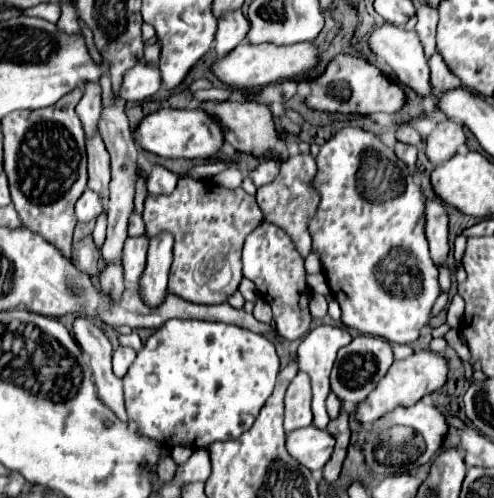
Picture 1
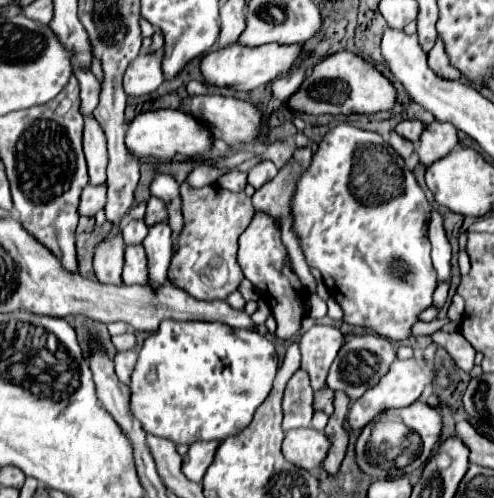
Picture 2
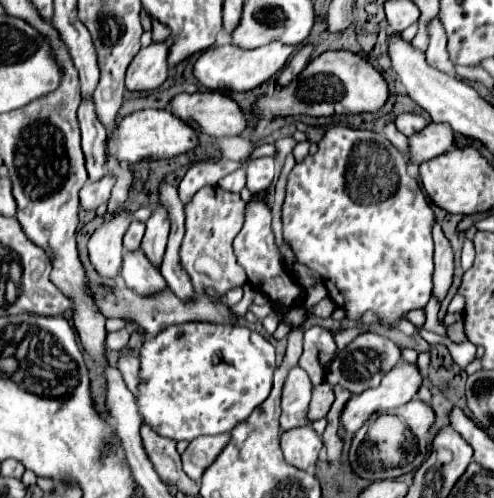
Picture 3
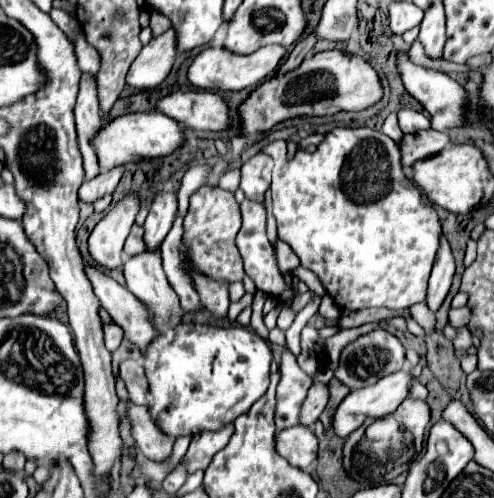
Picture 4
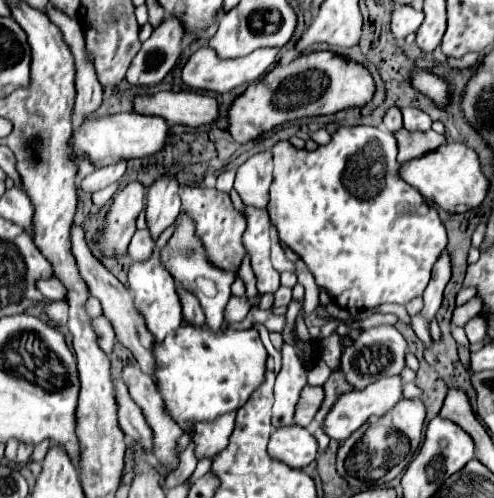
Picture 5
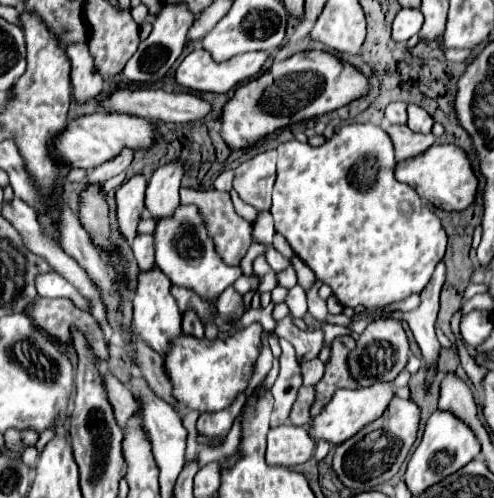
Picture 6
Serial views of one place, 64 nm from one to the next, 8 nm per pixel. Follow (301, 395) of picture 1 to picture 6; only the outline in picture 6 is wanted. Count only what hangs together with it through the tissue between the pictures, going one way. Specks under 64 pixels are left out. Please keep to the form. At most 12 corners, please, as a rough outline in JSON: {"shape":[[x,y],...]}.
{"shape":[[280,340],[280,374],[272,386],[270,426],[288,424],[302,386],[300,364],[288,340]]}

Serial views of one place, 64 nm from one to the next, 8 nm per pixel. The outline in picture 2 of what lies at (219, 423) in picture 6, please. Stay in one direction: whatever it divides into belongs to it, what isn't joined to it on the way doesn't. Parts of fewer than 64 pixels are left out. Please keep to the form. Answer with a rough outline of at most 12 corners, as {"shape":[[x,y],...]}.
{"shape":[[218,440],[190,444],[182,472],[200,482],[212,464]]}

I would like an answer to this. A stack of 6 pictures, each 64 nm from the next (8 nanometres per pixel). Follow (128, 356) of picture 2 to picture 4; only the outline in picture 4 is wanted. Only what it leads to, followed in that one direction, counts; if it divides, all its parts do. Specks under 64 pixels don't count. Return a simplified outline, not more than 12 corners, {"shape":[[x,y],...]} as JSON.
{"shape":[[136,360],[120,364],[134,404],[148,406],[148,378]]}

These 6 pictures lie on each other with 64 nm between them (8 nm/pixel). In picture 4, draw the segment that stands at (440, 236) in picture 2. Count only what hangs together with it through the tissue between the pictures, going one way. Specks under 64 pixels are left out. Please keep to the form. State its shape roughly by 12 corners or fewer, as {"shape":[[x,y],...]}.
{"shape":[[442,238],[426,304],[440,308],[454,276],[452,252]]}

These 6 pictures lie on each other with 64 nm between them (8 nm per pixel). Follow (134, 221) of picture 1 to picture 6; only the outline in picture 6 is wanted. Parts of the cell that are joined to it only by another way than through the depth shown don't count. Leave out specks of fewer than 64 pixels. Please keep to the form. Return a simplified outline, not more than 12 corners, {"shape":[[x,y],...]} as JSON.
{"shape":[[154,236],[132,242],[140,270],[154,268]]}

